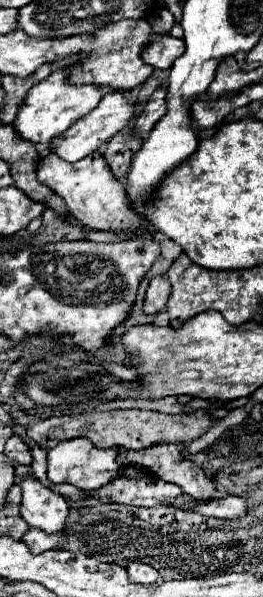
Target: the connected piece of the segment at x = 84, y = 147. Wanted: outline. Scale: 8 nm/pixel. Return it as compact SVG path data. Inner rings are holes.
M112 91L108 95L102 97L102 101L98 103L96 109L92 109L90 113L86 113L84 117L76 119L62 135L58 135L56 139L52 139L52 151L68 161L68 163L74 163L74 161L80 161L84 157L88 157L92 151L96 151L96 147L100 147L102 143L110 141L126 123L128 119L132 117L134 113L134 105L126 101L126 95L122 91Z

